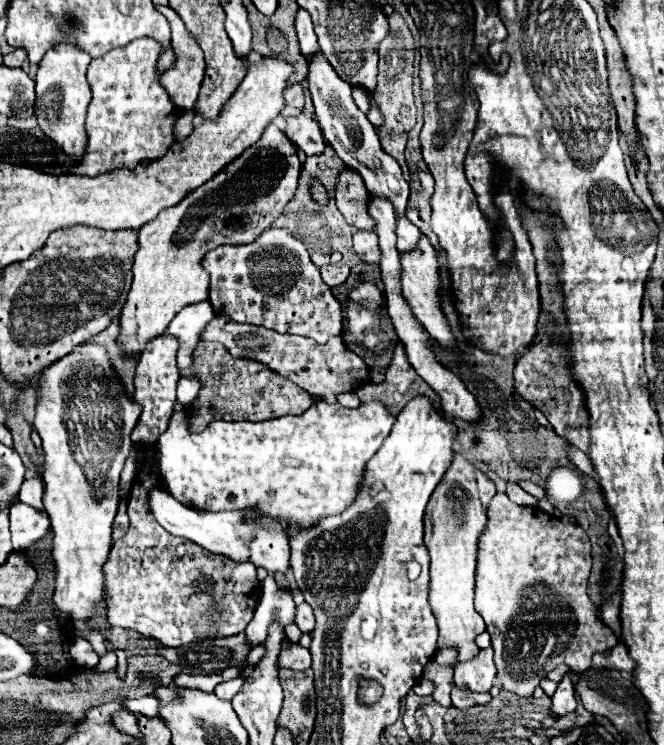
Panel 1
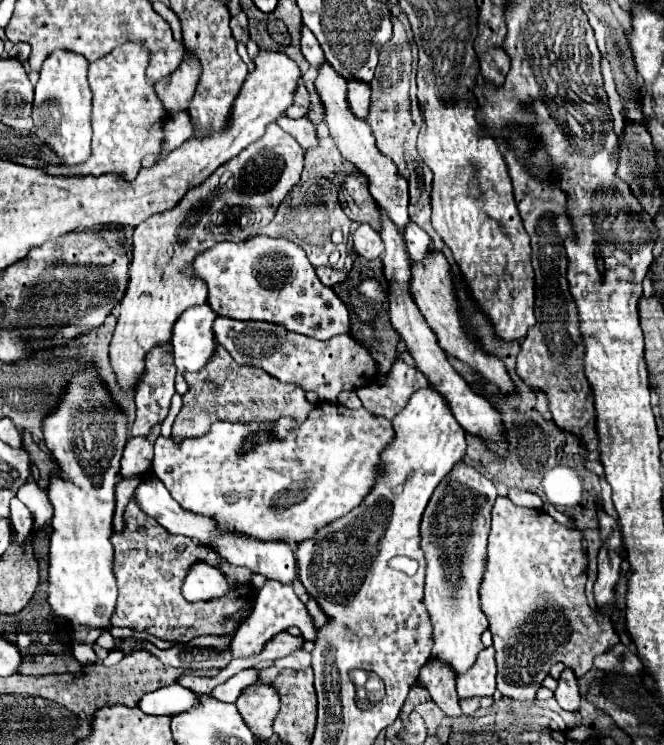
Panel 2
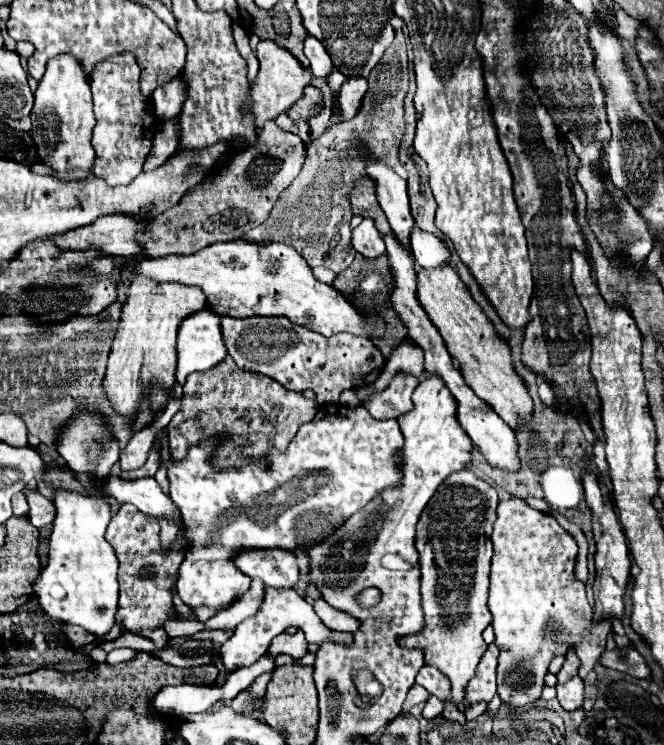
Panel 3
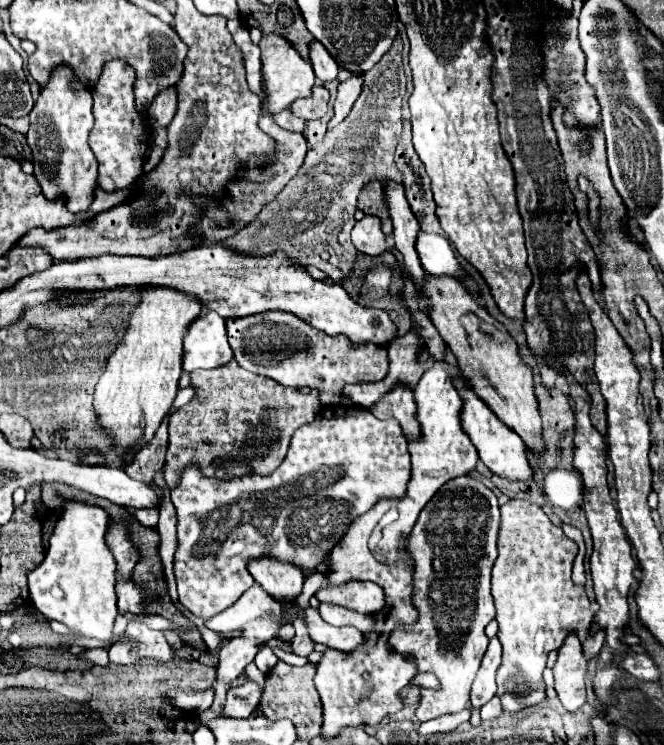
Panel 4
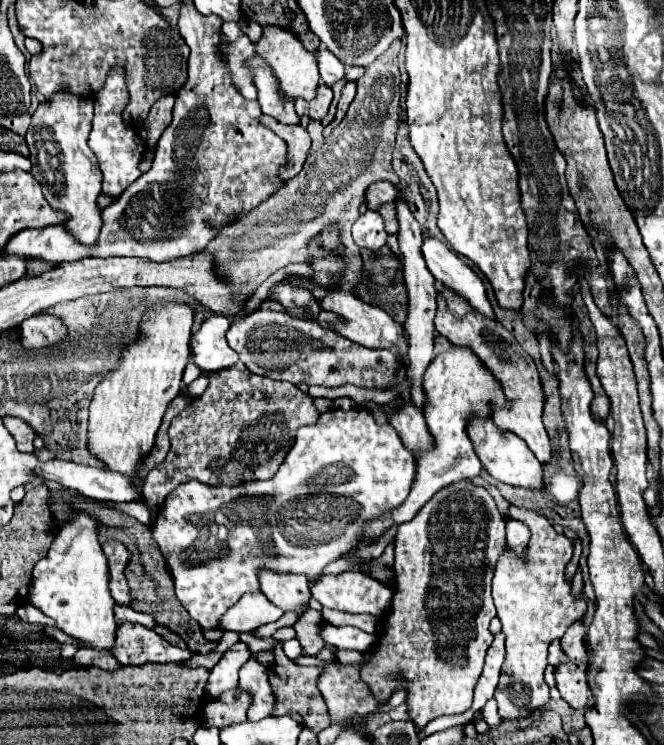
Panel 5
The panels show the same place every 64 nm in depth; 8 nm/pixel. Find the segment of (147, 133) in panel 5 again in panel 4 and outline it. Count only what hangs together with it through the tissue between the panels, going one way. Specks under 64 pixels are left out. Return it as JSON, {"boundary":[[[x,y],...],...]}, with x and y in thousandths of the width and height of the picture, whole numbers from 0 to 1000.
{"boundary":[[[262,115],[235,126],[232,137],[223,145],[223,156],[226,156],[226,164],[232,166],[232,172],[253,169],[259,164],[259,158],[265,153],[265,140],[268,140],[268,126],[265,126]]]}

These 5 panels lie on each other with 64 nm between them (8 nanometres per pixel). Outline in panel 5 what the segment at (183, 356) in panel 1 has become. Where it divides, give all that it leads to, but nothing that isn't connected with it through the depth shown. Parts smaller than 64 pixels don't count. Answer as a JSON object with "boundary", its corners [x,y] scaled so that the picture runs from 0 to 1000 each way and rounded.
{"boundary":[[[316,424],[289,446],[286,478],[301,497],[334,497],[358,486],[355,472],[340,459],[345,440],[340,424]]]}

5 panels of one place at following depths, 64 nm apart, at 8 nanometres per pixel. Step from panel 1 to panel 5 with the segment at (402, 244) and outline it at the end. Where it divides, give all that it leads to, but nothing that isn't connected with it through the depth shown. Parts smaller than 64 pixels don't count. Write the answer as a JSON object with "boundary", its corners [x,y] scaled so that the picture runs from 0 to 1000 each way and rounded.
{"boundary":[[[639,319],[633,336],[645,354],[645,362],[660,379],[687,389],[729,424],[744,427],[726,376],[687,344],[687,338],[681,338],[666,322],[657,319]]]}

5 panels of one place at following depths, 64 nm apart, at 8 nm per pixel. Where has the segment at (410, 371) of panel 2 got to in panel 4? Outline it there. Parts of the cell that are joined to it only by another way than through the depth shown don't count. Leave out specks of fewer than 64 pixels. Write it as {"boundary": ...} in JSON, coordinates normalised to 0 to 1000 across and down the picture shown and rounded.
{"boundary":[[[596,515],[596,521],[590,521],[578,534],[572,534],[557,548],[557,553],[566,561],[572,561],[572,564],[581,564],[581,561],[599,564],[614,591],[627,588],[630,580],[633,580],[630,566],[627,566],[627,540],[623,540],[623,529],[608,515]]]}

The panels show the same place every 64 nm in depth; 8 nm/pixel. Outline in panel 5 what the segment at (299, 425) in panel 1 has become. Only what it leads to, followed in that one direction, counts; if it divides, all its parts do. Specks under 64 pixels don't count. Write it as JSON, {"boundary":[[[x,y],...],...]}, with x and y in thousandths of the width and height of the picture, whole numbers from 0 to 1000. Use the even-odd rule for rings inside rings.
{"boundary":[[[500,548],[488,556],[482,556],[479,566],[473,572],[458,572],[449,577],[446,588],[443,588],[443,601],[434,607],[428,623],[422,626],[422,631],[416,634],[416,639],[410,639],[407,644],[389,644],[389,647],[367,647],[367,650],[358,650],[358,652],[310,652],[298,644],[283,644],[277,650],[271,650],[265,658],[259,658],[247,674],[247,682],[241,685],[241,690],[235,693],[235,701],[229,706],[229,717],[232,717],[232,725],[241,730],[241,738],[250,749],[250,757],[256,762],[256,770],[259,770],[259,779],[262,779],[262,787],[265,787],[265,800],[271,805],[271,811],[283,819],[283,824],[304,840],[304,843],[328,843],[328,832],[331,827],[352,811],[364,803],[367,795],[383,795],[383,792],[392,792],[392,784],[389,784],[389,770],[386,765],[392,760],[401,760],[401,762],[410,762],[410,765],[425,765],[425,768],[446,768],[446,770],[458,770],[464,776],[479,776],[476,784],[470,787],[470,795],[473,795],[473,803],[485,811],[485,813],[494,813],[494,816],[530,816],[530,819],[518,819],[518,821],[530,821],[530,824],[560,824],[560,827],[578,827],[584,819],[587,819],[587,811],[590,811],[590,792],[581,789],[578,784],[548,773],[545,768],[515,768],[515,770],[506,770],[506,773],[485,773],[485,762],[518,746],[521,741],[527,741],[530,736],[536,736],[536,722],[539,722],[539,714],[560,698],[569,698],[581,685],[590,685],[596,682],[599,677],[605,677],[617,660],[617,652],[623,647],[623,636],[627,636],[627,620],[623,620],[623,612],[608,601],[599,580],[590,574],[590,569],[566,569],[563,566],[563,558],[548,550],[548,548],[530,548],[524,553],[518,550],[509,550],[509,548]],[[392,679],[401,682],[401,687],[392,685]],[[292,733],[301,733],[298,738]]]}

